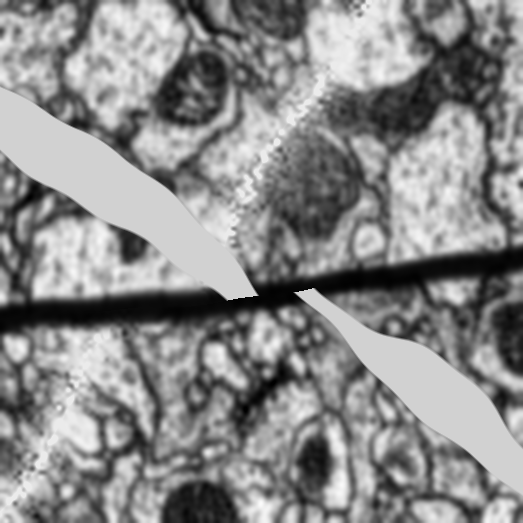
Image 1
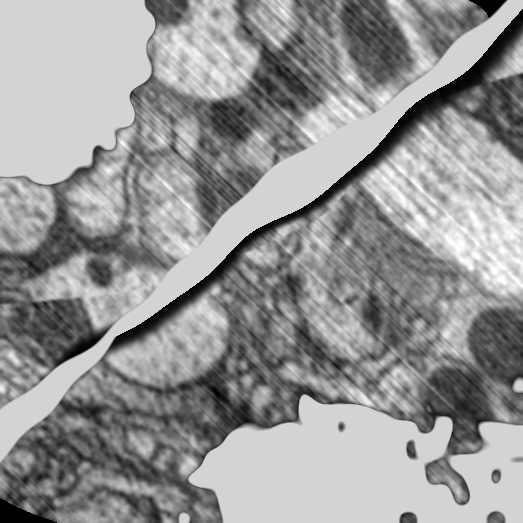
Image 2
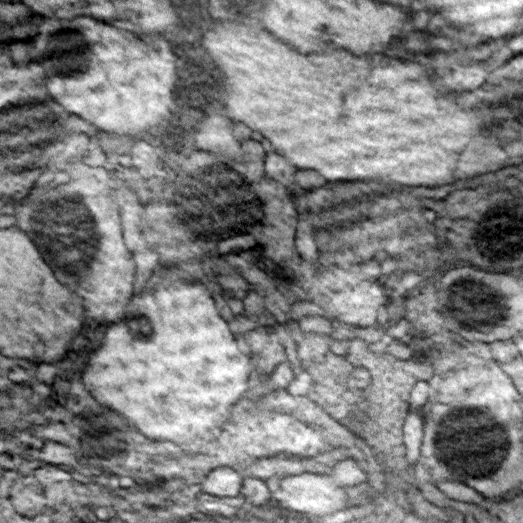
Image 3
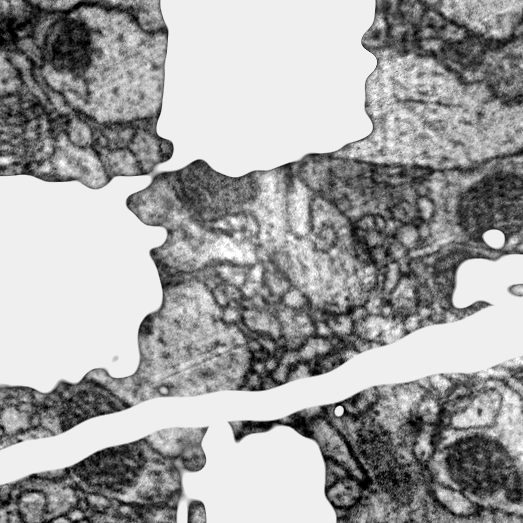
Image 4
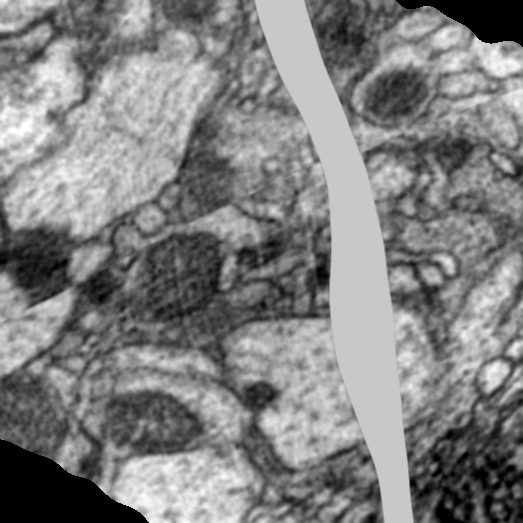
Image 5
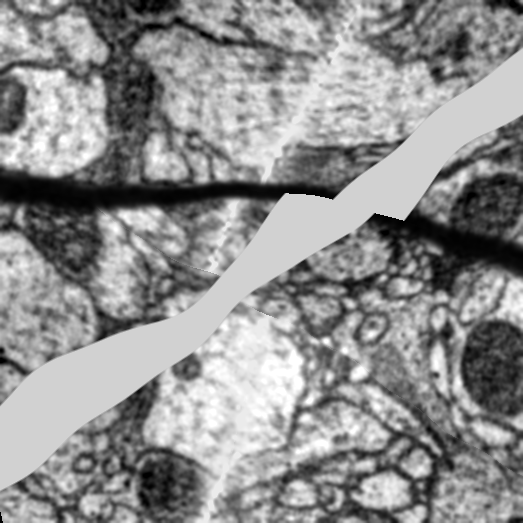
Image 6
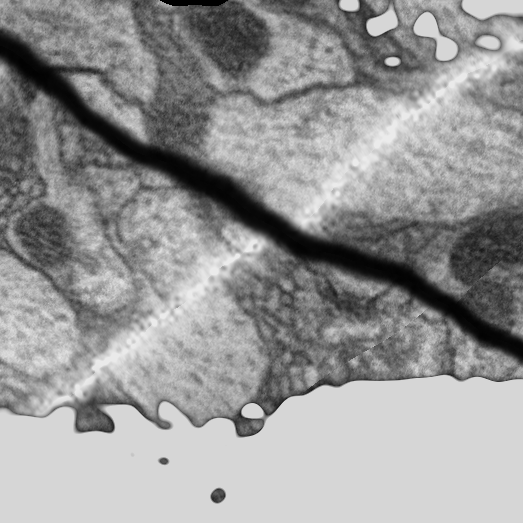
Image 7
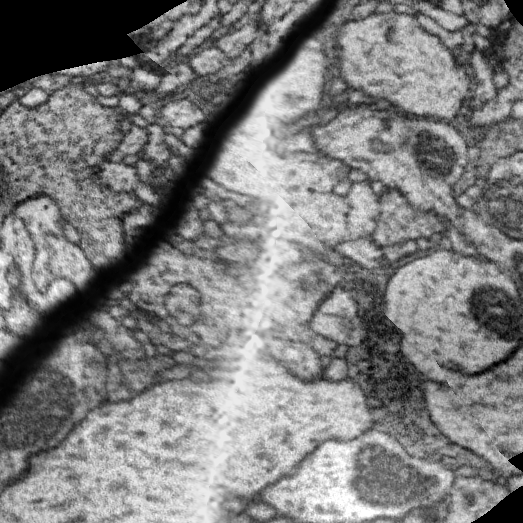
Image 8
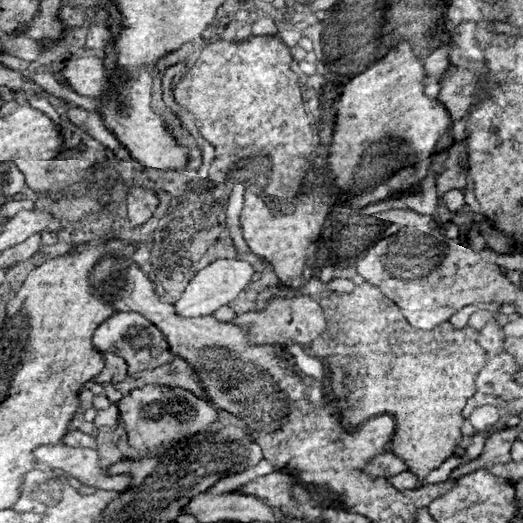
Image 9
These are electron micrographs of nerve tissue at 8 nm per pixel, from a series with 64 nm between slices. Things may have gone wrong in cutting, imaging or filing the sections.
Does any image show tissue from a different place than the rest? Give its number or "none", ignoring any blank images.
9

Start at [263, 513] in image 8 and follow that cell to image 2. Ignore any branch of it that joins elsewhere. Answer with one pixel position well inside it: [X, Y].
[504, 122]

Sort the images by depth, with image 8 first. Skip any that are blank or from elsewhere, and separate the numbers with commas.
8, 7, 2, 4, 6, 3, 5, 1

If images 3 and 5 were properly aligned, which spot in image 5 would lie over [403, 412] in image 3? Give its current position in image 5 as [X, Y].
[513, 183]

